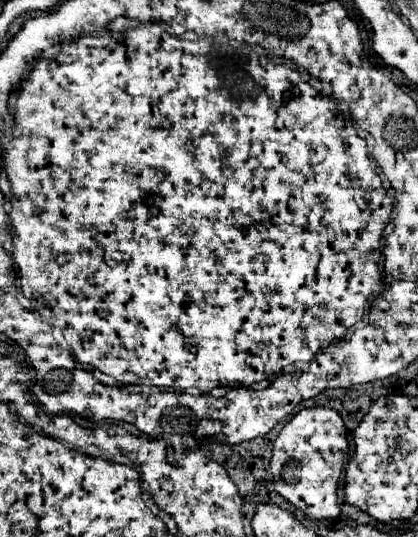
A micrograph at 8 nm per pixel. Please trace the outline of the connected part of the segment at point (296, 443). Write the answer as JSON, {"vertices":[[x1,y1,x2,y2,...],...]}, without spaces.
{"vertices":[[303,408,283,426,273,444,271,472,275,492,309,520,335,520,339,516,337,488,347,462,349,438,341,416,331,408]]}

